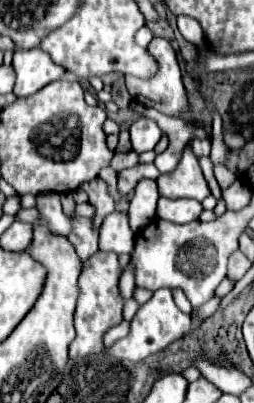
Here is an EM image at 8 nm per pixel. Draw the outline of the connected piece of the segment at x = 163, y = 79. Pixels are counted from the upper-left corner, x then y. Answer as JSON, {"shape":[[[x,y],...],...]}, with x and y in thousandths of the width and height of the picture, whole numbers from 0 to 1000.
{"shape":[[[602,94],[594,109],[579,114],[579,129],[587,129],[587,139],[610,144],[618,179],[587,199],[555,199],[555,194],[531,194],[531,189],[500,184],[492,208],[500,208],[500,223],[508,223],[516,243],[539,248],[539,253],[563,253],[571,263],[602,263],[610,273],[626,273],[642,283],[720,288],[720,278],[736,273],[736,233],[728,233],[720,203],[713,203],[713,174],[705,174],[705,159],[697,159],[689,124],[673,119],[673,109],[650,94]]]}

